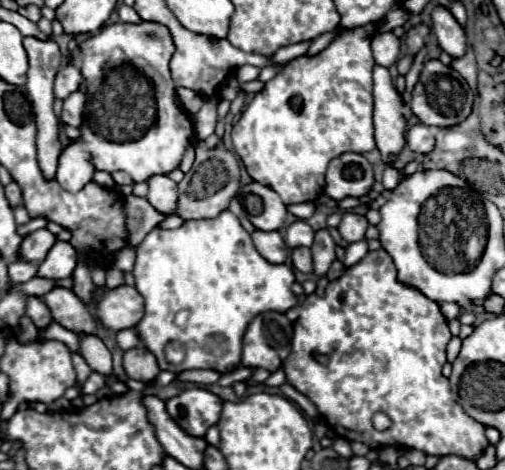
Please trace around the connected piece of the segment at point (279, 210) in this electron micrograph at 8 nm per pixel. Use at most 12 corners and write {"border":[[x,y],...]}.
{"border":[[251,182],[243,194],[263,200],[261,214],[247,214],[249,222],[263,232],[285,224],[287,208],[267,186]]}

